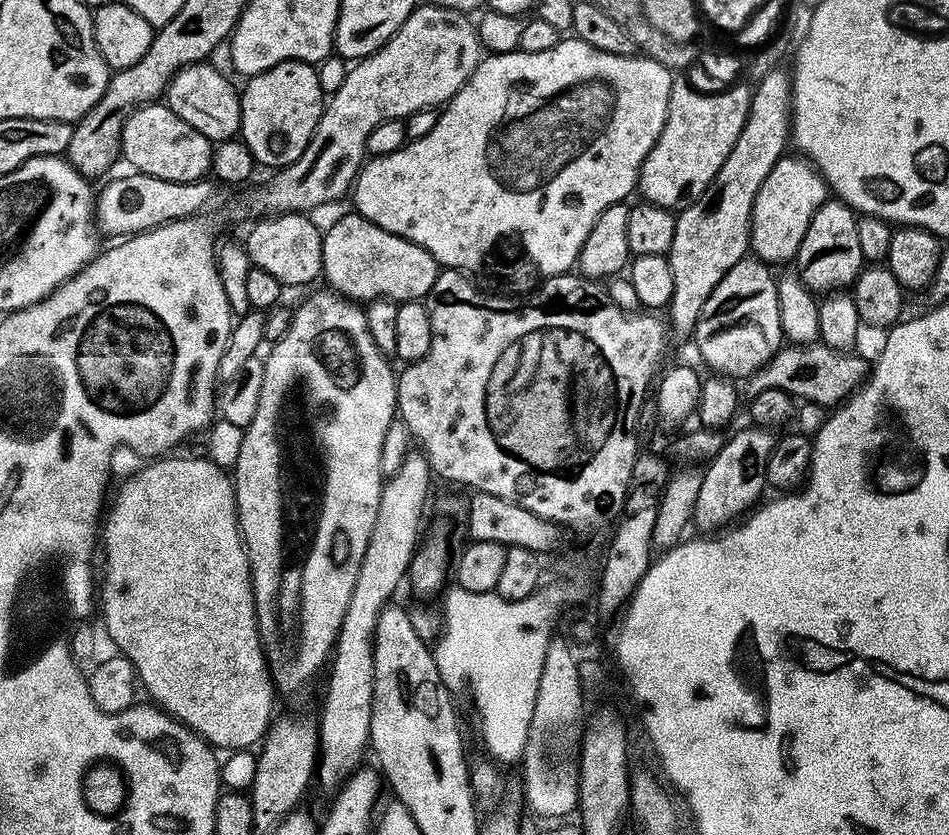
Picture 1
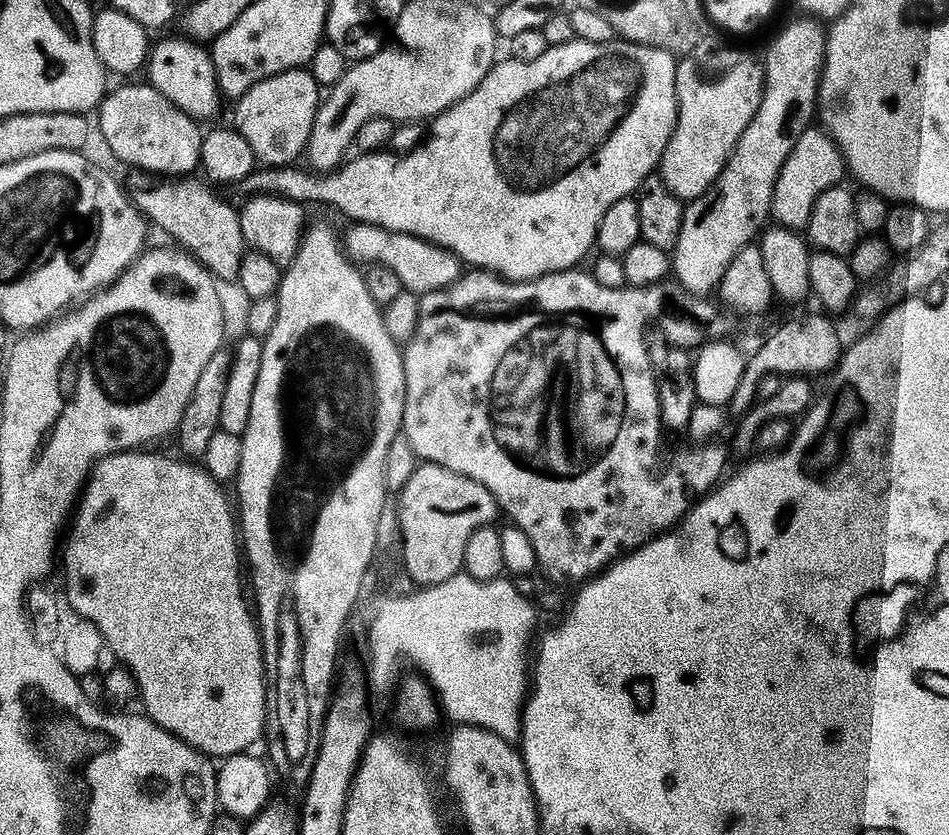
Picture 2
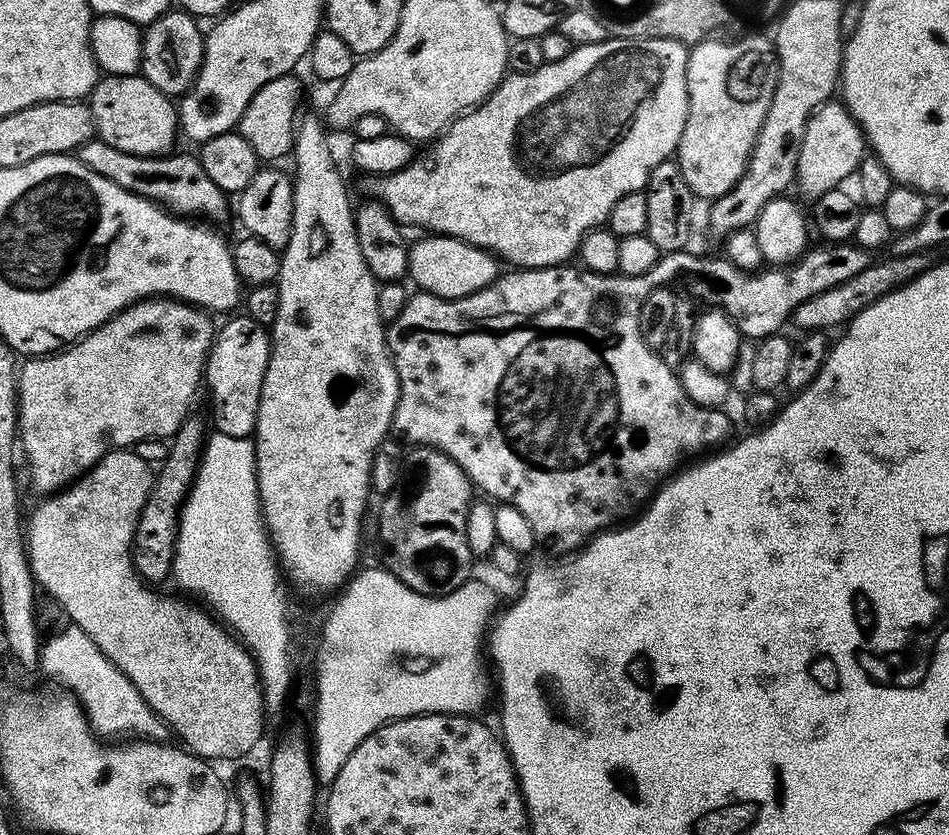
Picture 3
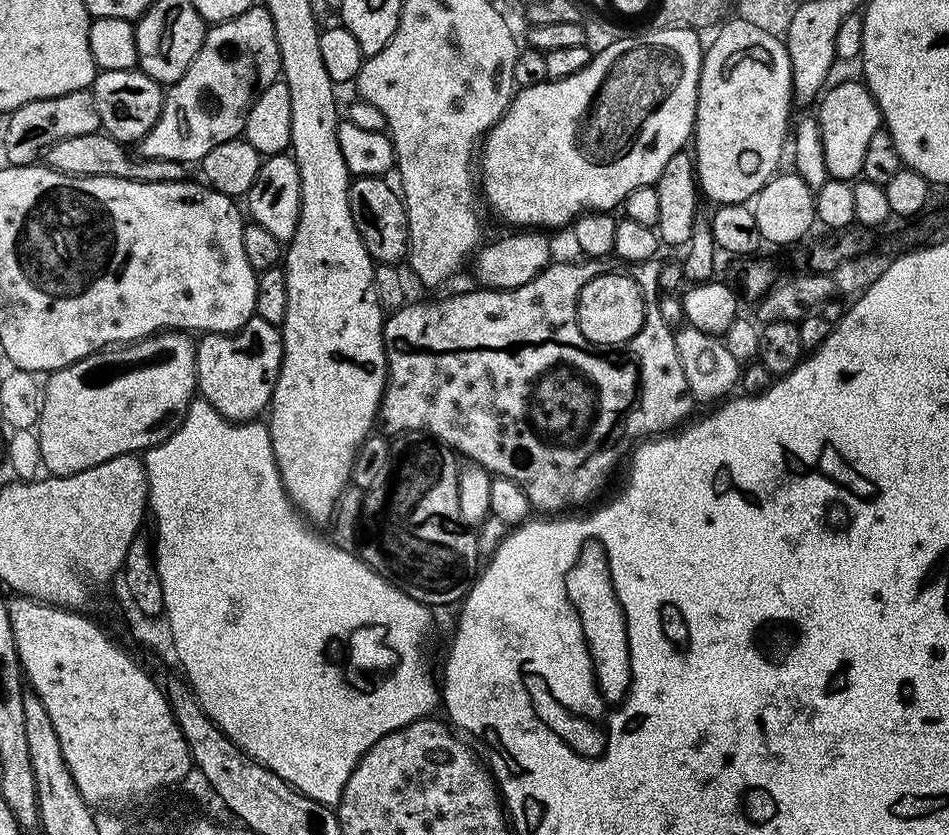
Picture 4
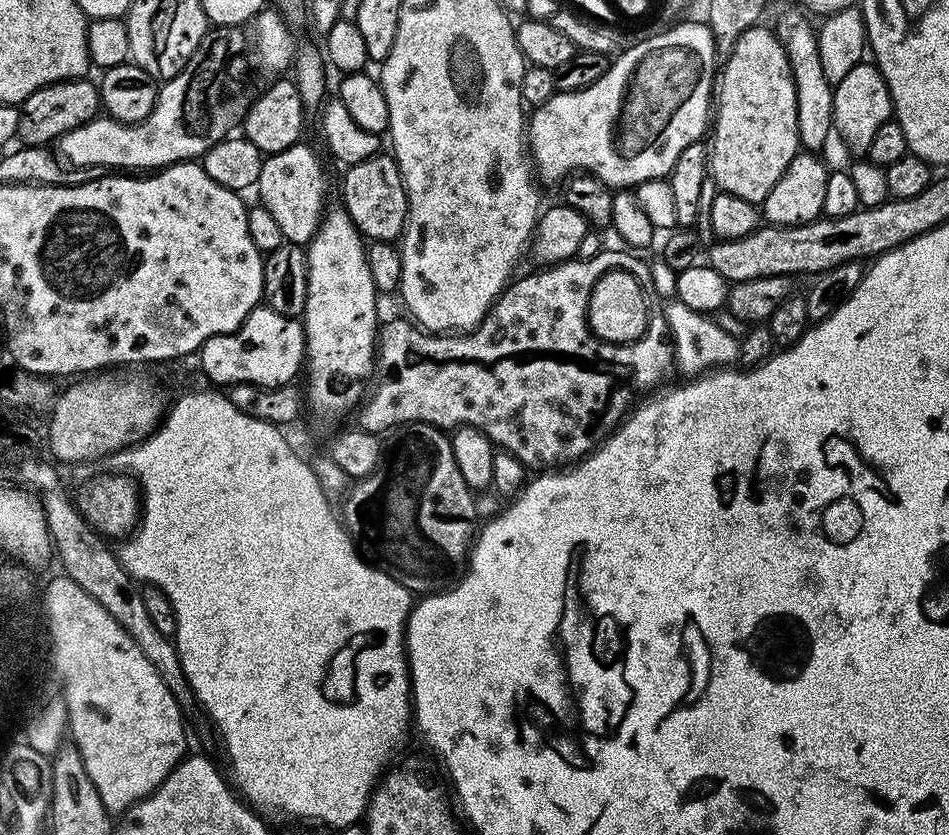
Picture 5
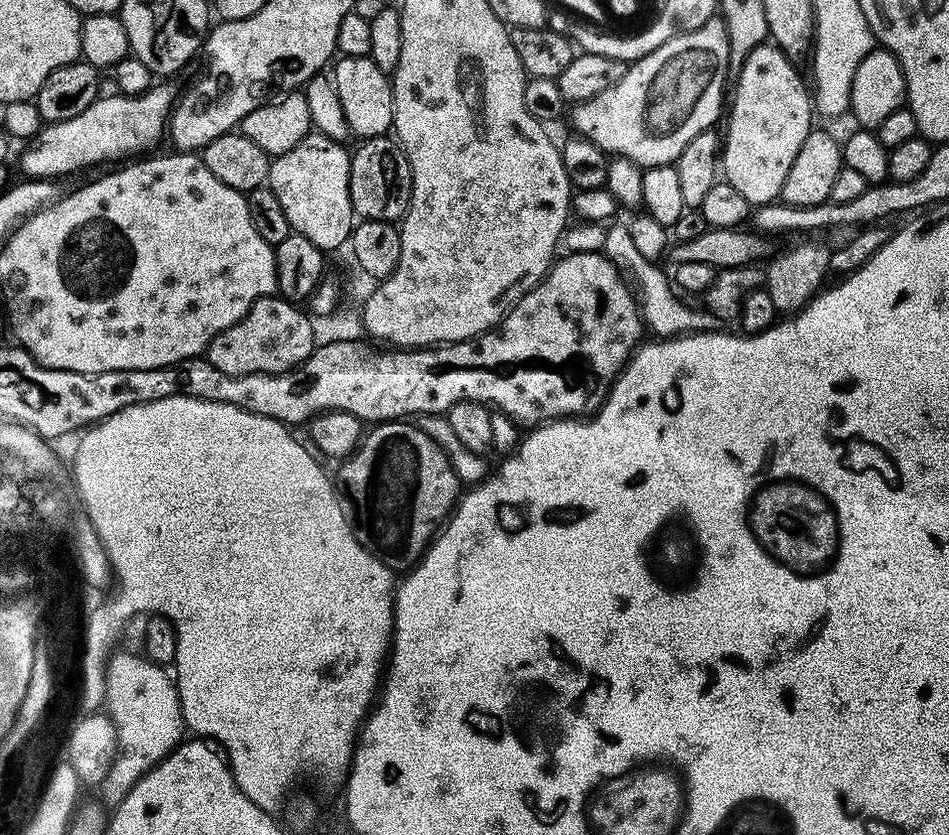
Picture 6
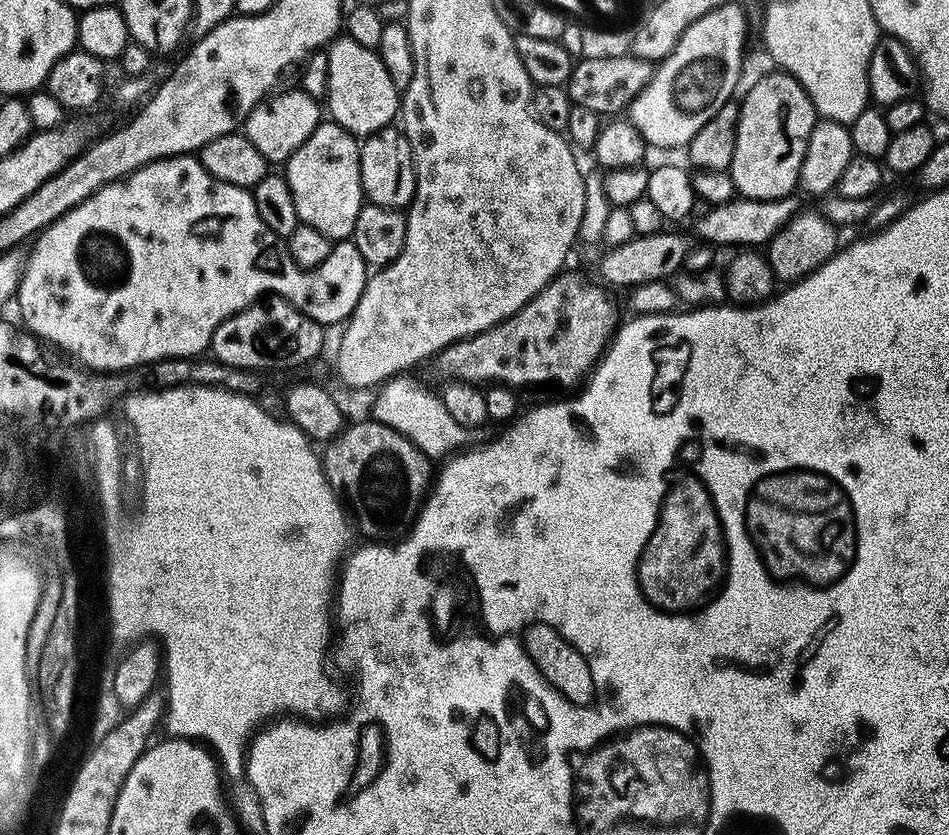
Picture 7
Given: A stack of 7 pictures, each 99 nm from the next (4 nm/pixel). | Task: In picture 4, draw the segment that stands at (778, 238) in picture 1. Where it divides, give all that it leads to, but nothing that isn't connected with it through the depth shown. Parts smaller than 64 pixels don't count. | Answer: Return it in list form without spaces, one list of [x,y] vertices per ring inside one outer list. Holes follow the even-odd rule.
[[[856,80],[833,83],[819,97],[818,119],[825,154],[825,169],[834,180],[855,181],[862,173],[862,158],[866,158],[866,146],[874,133],[881,131],[882,117],[876,99],[867,84]]]

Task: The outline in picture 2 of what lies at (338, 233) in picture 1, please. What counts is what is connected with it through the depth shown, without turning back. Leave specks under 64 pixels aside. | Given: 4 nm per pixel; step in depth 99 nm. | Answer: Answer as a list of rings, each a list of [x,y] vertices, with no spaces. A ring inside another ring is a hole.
[[[353,223],[348,233],[343,233],[342,243],[349,260],[360,266],[379,266],[392,268],[394,274],[409,292],[423,294],[436,292],[448,284],[454,283],[462,275],[462,261],[453,252],[440,248],[437,244],[426,242],[417,236],[391,232],[373,224]]]

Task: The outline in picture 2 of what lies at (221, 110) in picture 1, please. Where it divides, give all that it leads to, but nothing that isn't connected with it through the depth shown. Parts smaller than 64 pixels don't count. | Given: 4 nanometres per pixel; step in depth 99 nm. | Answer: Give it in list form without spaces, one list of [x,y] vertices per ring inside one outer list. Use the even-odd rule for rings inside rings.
[[[187,37],[166,38],[151,47],[146,61],[147,81],[152,88],[169,98],[186,115],[197,122],[214,117],[220,110],[222,93],[211,53],[197,41]]]

